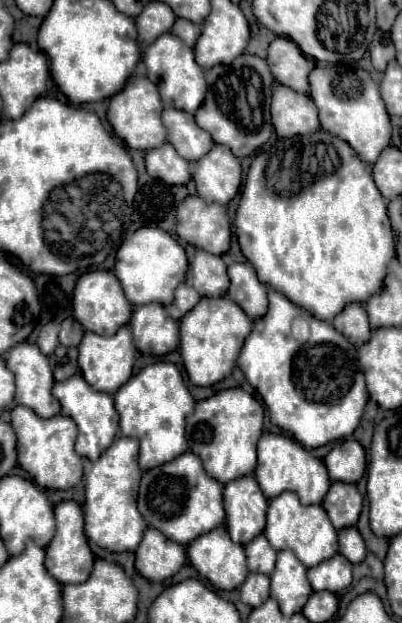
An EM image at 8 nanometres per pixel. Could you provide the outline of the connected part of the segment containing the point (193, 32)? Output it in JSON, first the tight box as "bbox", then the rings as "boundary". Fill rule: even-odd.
{"bbox":[171,19,201,47],"boundary":[[[177,19],[175,25],[173,25],[173,29],[171,29],[171,33],[177,35],[177,37],[181,37],[189,47],[193,47],[197,43],[201,27],[195,25],[195,23],[191,23],[191,21],[187,21],[187,19]]]}

